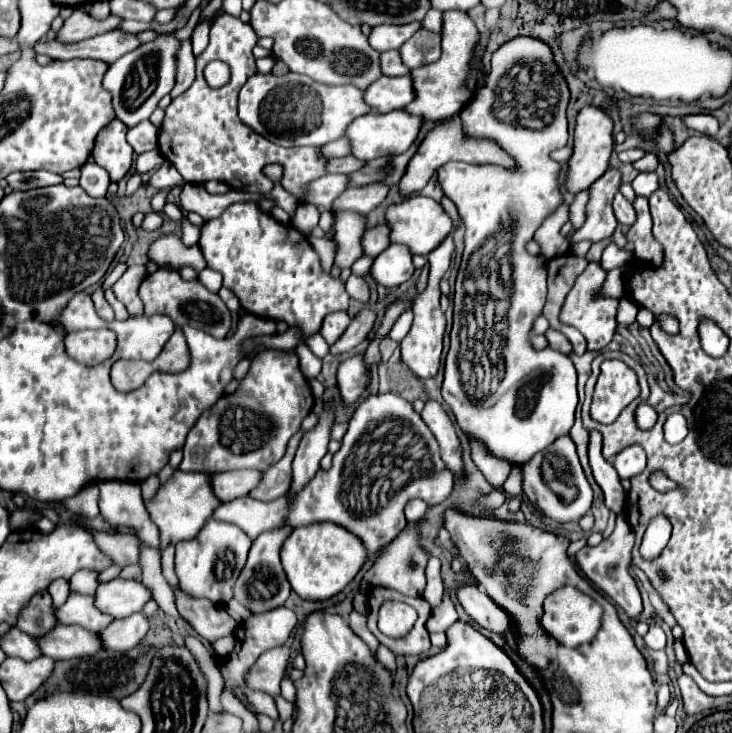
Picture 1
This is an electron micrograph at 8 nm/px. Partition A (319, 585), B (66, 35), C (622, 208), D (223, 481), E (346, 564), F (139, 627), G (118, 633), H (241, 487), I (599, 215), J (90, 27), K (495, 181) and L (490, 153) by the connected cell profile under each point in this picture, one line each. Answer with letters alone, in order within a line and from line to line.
A E
B J
C
D H
F G
I
K
L

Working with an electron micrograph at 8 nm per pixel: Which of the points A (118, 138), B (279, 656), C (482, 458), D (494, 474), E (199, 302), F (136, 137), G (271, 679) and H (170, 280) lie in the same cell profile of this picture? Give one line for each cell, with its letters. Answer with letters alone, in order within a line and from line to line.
A
B G
C D
E H
F

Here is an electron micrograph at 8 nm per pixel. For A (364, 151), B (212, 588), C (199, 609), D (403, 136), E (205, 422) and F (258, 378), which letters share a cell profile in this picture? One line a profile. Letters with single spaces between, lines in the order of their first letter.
A D
B
C
E F

